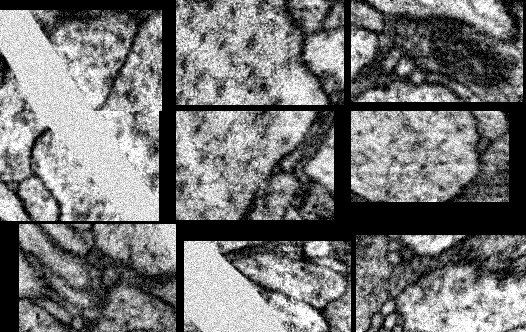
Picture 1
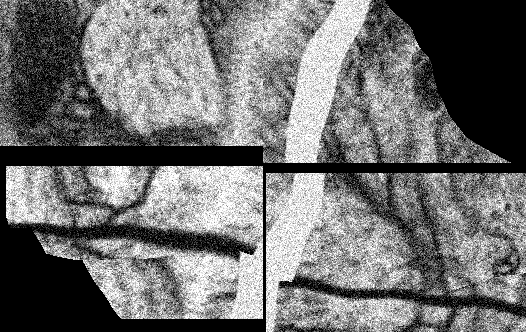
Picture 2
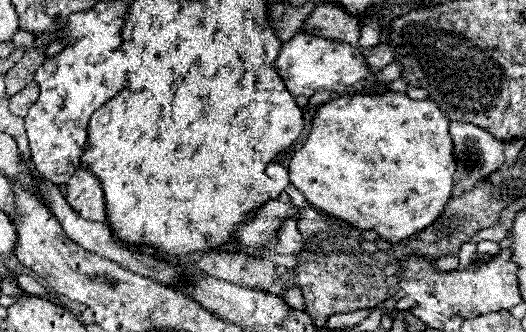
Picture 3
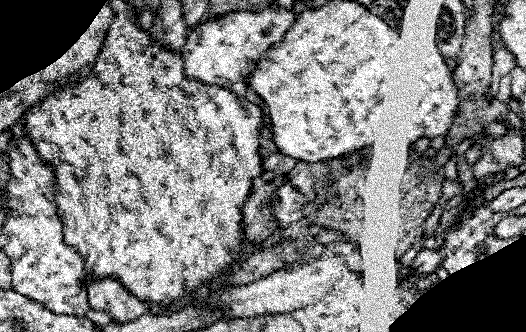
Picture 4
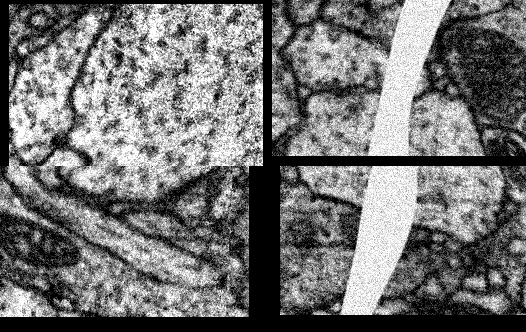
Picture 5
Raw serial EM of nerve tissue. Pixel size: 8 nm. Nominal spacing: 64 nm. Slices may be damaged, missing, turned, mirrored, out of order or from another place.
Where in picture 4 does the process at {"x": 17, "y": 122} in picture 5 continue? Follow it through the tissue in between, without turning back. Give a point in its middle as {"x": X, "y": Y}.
{"x": 46, "y": 268}

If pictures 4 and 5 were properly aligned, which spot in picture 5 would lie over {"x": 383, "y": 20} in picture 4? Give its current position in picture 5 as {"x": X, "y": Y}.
{"x": 486, "y": 148}

